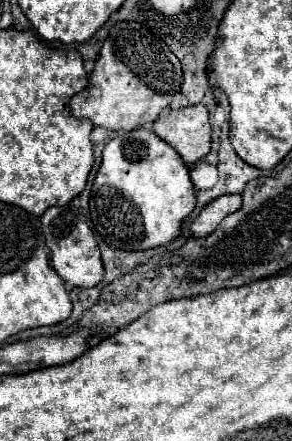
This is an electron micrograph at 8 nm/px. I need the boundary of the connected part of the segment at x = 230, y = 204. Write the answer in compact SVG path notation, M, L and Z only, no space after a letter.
M230 194L230 196L220 196L206 204L202 212L190 222L190 234L192 236L210 236L218 224L228 216L230 212L236 212L240 208L240 194Z

